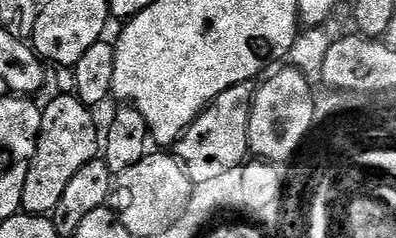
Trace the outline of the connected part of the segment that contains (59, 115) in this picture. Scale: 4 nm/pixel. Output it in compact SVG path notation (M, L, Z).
M76 95L70 97L54 97L42 109L42 126L36 141L36 151L32 155L32 163L28 167L28 179L24 179L24 195L21 212L26 215L53 214L56 203L60 203L68 183L75 177L76 171L84 167L84 163L95 160L100 153L100 125L94 122L91 106L85 105Z

